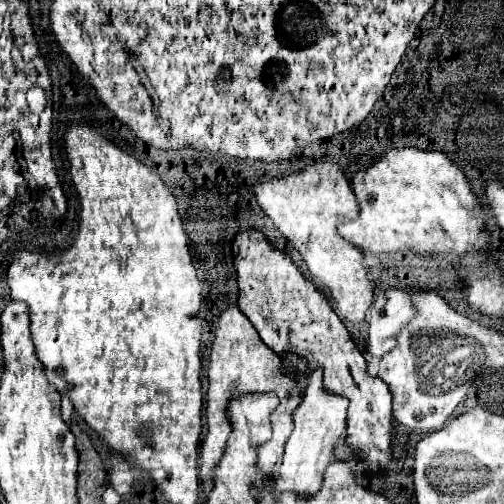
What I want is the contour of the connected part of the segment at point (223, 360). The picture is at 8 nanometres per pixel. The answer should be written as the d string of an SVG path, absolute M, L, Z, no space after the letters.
M232 303L228 309L222 311L218 325L216 325L216 337L212 343L208 377L210 377L210 387L208 387L206 417L208 417L210 431L202 443L202 457L200 457L200 461L202 461L200 479L202 479L202 487L204 487L206 495L212 489L212 467L222 457L226 439L230 435L230 423L226 419L226 405L228 405L230 393L232 391L238 391L238 393L274 391L280 399L280 405L272 413L272 431L274 431L272 439L268 443L264 443L262 447L258 447L258 465L264 471L264 475L270 475L270 473L274 473L274 469L284 453L284 443L292 433L292 411L302 401L302 393L308 385L310 373L308 373L308 367L304 365L304 359L296 357L294 353L284 353L284 357L276 357L276 353L272 353L272 349L268 349L268 345L264 345L264 341L260 341L260 335L256 333L256 329L248 321L248 317L244 317L244 313L238 309L238 305Z

